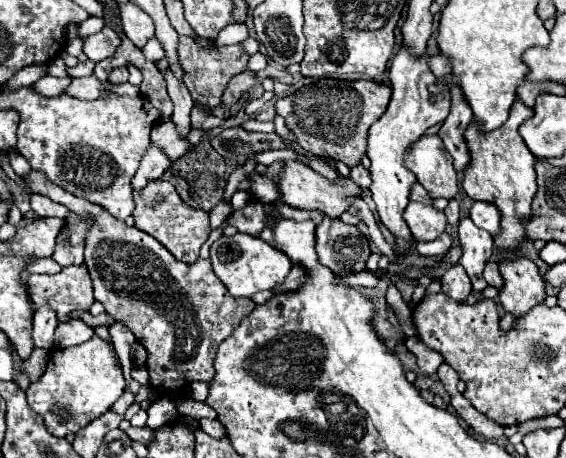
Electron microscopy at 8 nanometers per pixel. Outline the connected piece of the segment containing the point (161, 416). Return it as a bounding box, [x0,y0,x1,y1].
[146,398,178,430]

